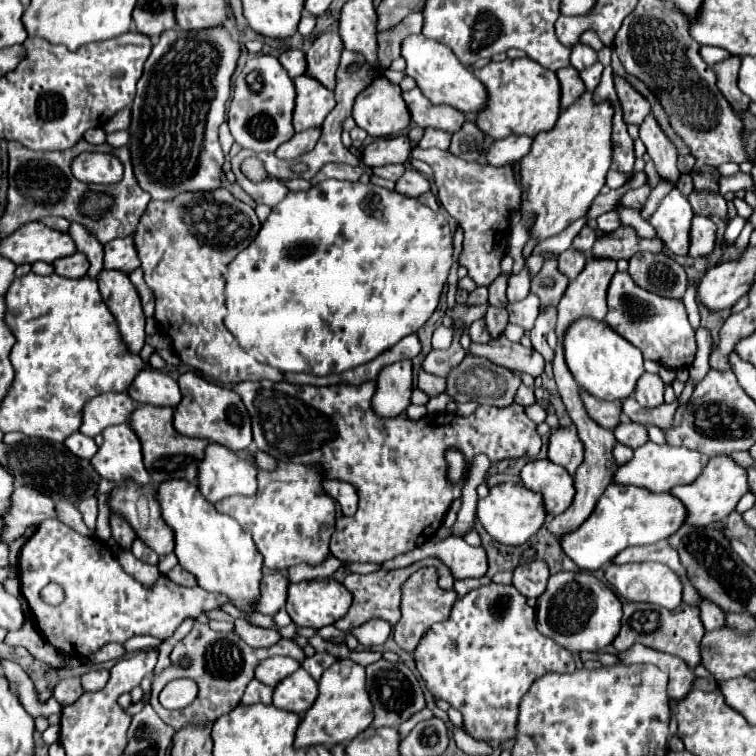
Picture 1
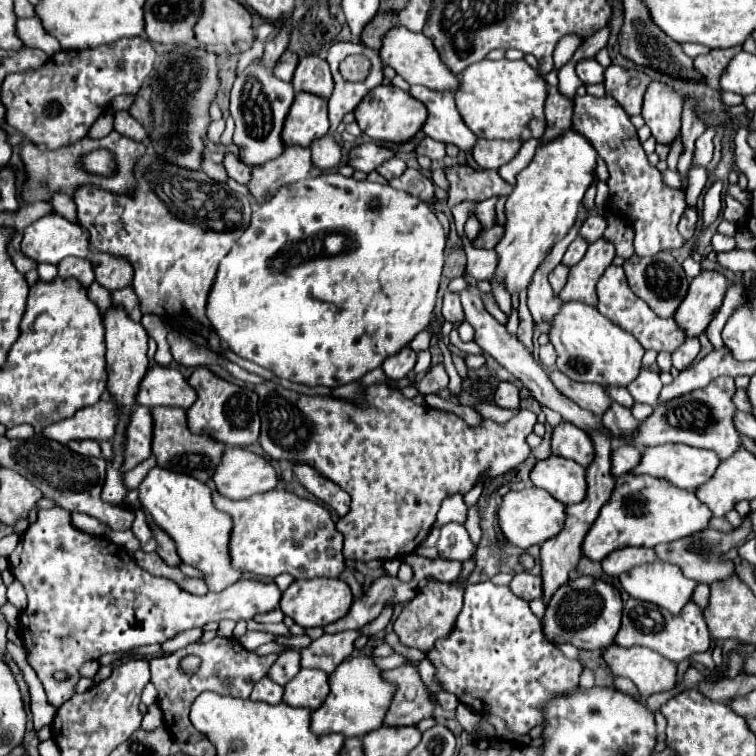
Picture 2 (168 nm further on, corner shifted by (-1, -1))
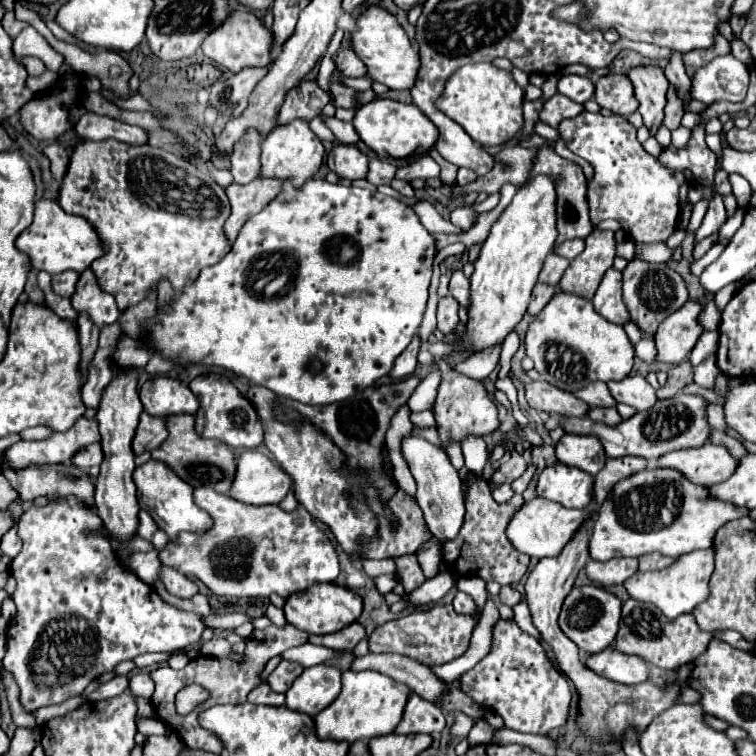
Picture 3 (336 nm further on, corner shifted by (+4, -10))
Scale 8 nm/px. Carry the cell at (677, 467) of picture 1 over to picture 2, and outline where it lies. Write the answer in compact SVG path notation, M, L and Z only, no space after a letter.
M682 443L658 445L658 447L646 447L644 449L642 459L632 469L632 473L634 475L652 475L652 477L658 477L658 479L666 479L676 487L694 491L712 477L718 463L720 463L720 459L714 457L714 453L710 453L706 449L694 449L694 447L688 447L688 445L682 445Z

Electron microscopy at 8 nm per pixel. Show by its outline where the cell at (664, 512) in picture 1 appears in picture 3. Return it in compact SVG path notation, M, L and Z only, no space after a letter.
M655 468L641 470L631 478L621 480L613 494L603 502L599 518L593 526L589 554L593 560L609 560L617 556L641 556L659 552L677 558L697 548L709 548L715 532L741 516L749 516L747 508L717 500L709 494L709 486L689 482L679 470Z

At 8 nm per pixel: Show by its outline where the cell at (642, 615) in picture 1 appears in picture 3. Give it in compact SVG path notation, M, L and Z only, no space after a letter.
M629 598L623 602L623 614L621 614L621 626L617 632L615 648L623 654L635 654L643 658L649 664L655 664L663 670L677 670L679 666L691 662L697 658L697 654L705 652L705 646L717 632L705 632L697 626L693 614L681 614L675 620L667 620L665 614L651 602L641 602L635 598Z

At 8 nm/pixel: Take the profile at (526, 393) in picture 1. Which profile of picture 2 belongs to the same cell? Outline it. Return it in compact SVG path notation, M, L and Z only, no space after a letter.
M500 381L494 393L494 403L502 409L518 409L520 407L520 389L508 381Z

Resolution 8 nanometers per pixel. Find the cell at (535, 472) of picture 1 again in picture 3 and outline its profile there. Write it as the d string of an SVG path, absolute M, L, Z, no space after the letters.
M557 462L541 472L537 496L559 502L565 508L587 508L593 498L593 476Z

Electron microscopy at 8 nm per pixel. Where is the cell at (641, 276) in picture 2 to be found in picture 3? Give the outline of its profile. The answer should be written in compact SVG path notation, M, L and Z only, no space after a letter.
M633 260L623 270L623 302L631 314L631 320L641 332L653 334L657 326L675 310L687 302L687 288L681 276L667 264L649 264L643 260Z

